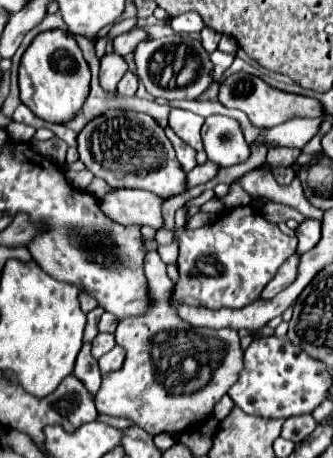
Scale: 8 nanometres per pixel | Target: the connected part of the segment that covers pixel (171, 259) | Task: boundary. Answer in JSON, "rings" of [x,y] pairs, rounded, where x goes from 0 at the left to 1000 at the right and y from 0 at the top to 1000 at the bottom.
{"rings":[[[556,498],[526,502],[526,528],[520,528],[520,533],[489,537],[489,541],[477,541],[477,546],[471,546],[471,550],[477,550],[477,559],[483,559],[483,568],[489,568],[495,576],[526,576],[526,572],[532,572],[532,550],[538,550],[538,541],[532,541],[532,515],[538,515],[550,502],[556,502]]]}

